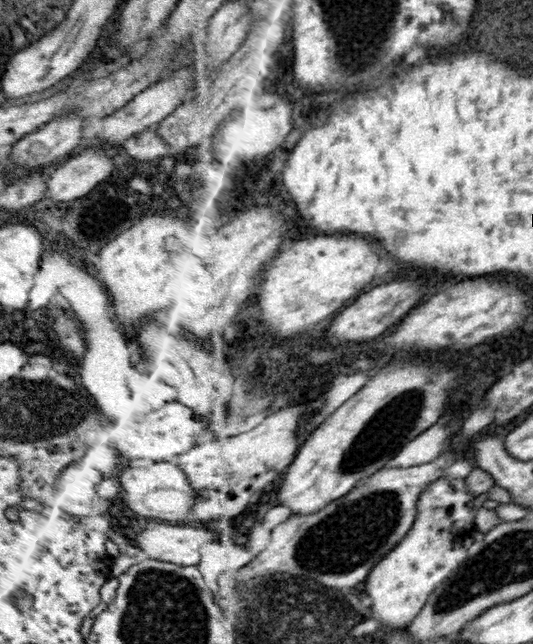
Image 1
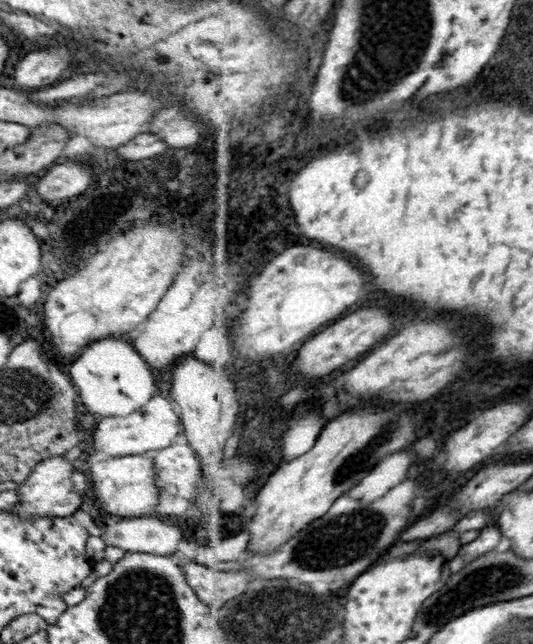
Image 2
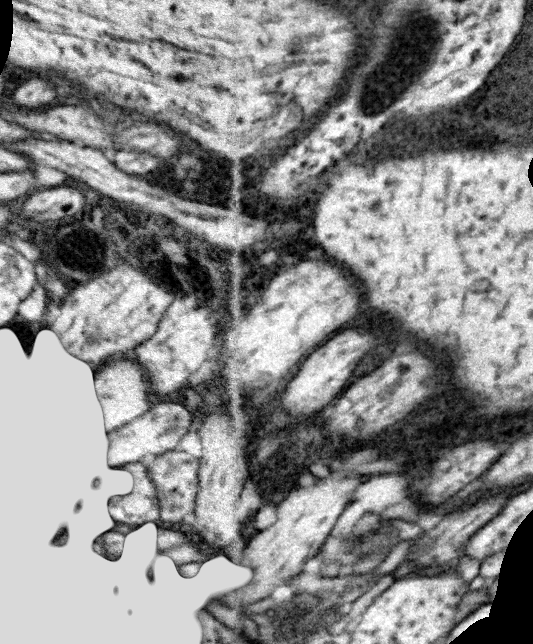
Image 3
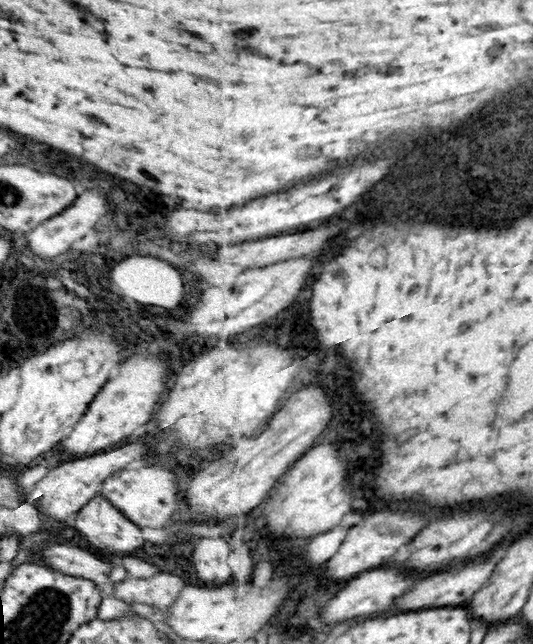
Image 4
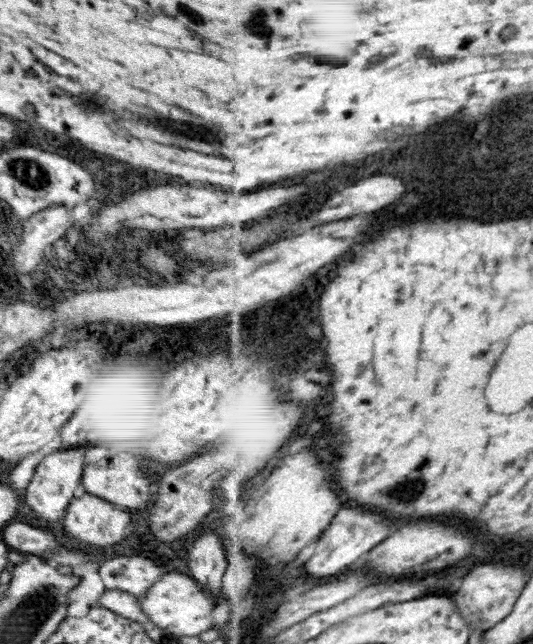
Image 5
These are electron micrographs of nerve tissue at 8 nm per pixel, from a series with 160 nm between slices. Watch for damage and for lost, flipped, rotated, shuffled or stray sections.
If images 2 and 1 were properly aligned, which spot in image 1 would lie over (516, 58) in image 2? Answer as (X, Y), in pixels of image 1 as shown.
(495, 42)

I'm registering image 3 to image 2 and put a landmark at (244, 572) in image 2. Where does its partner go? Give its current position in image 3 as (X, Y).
(265, 576)

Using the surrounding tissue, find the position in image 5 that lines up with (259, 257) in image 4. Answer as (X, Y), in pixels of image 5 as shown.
(271, 234)

